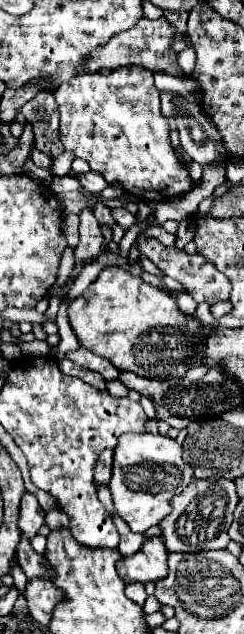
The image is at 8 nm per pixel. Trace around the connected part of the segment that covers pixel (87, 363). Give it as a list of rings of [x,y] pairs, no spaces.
[[[78,348],[78,350],[72,350],[72,352],[68,352],[66,354],[66,358],[70,358],[74,364],[78,364],[78,366],[84,366],[84,368],[88,368],[88,370],[96,370],[96,372],[100,372],[102,374],[102,378],[106,378],[106,380],[114,380],[114,378],[118,378],[118,368],[114,368],[112,364],[110,364],[110,360],[104,360],[102,356],[96,356],[94,352],[90,352],[90,350],[86,350],[86,348]]]

